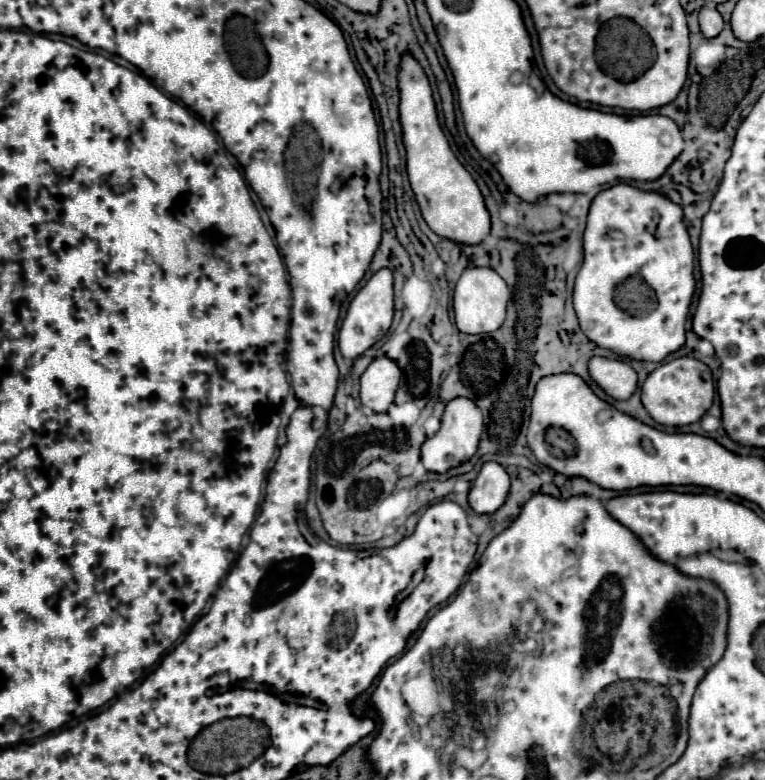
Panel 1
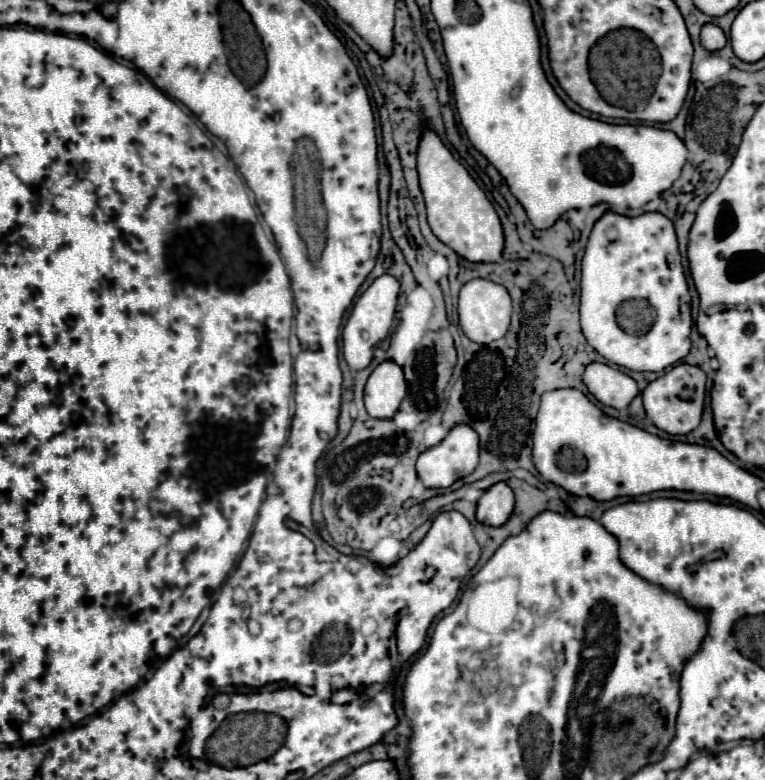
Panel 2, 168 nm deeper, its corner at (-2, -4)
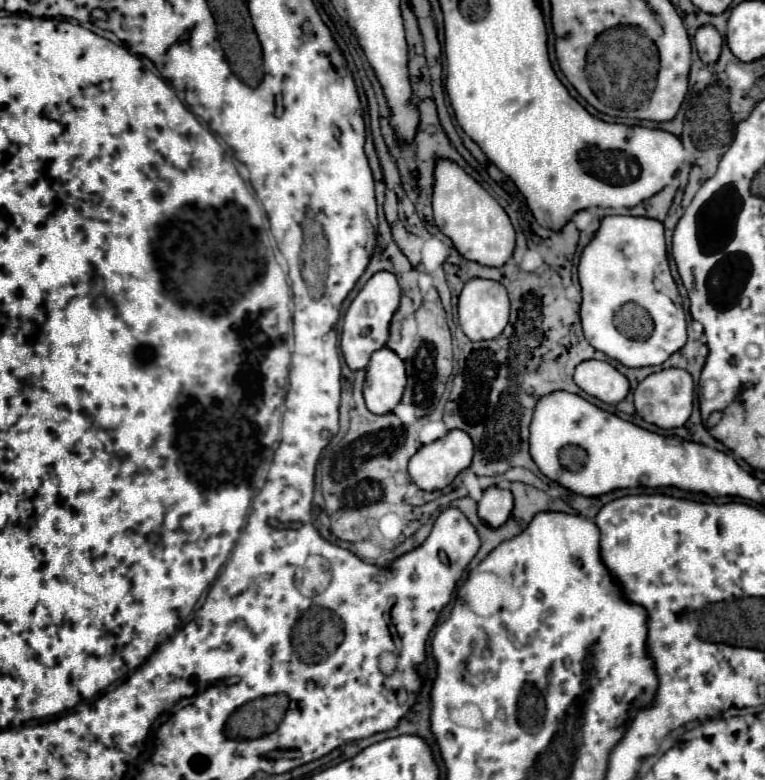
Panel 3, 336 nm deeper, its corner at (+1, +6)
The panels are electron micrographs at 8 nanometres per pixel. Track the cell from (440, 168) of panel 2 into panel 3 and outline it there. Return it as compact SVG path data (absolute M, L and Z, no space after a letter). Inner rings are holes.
M436 159L432 209L436 227L452 239L462 257L488 267L502 267L512 257L516 233L506 211L452 159Z

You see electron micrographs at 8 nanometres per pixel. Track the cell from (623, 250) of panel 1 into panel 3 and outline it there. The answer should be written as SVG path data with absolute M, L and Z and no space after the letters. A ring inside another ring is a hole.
M606 215L600 221L598 231L594 233L594 237L580 255L578 279L582 287L582 305L580 305L582 331L586 341L594 349L606 353L612 359L618 359L626 367L644 367L644 365L662 365L672 353L684 347L686 315L682 307L682 297L678 293L678 285L670 273L664 225L658 219L632 217L632 215ZM628 303L634 303L634 307L626 311ZM648 315L652 321L648 321Z

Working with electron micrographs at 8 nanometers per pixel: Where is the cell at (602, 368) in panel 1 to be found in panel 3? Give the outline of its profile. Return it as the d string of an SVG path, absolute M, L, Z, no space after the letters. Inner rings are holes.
M596 359L582 361L574 371L574 381L584 393L604 403L620 403L630 391L628 379L616 367Z

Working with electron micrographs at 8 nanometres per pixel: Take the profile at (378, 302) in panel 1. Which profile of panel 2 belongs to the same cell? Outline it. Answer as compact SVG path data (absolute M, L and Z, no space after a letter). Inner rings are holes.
M379 277L357 299L353 313L343 329L343 357L351 369L361 371L371 363L373 351L379 347L379 343L387 337L391 329L395 307L397 307L397 297L399 297L399 281L395 281L395 277Z

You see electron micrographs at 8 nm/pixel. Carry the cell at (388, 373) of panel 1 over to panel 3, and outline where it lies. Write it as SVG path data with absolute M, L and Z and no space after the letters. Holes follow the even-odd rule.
M388 347L374 351L366 367L364 381L366 407L376 415L392 411L402 399L404 387L406 387L404 361Z

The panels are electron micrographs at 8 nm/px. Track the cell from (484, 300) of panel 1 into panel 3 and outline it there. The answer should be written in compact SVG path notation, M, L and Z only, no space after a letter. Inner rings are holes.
M470 279L462 293L458 295L458 321L462 331L466 333L468 339L494 339L500 335L508 323L508 313L510 313L510 301L506 289L492 279Z

